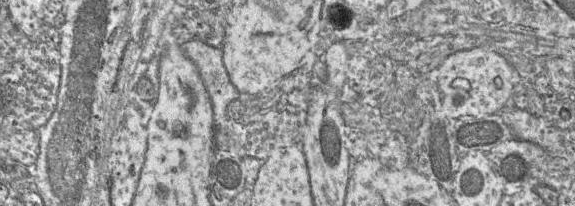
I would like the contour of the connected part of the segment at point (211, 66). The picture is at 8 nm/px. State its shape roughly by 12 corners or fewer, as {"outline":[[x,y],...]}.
{"outline":[[198,38],[181,50],[196,65],[210,96],[214,124],[241,94],[223,63],[222,47]]}

